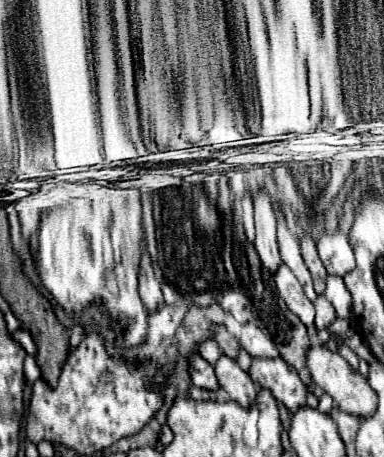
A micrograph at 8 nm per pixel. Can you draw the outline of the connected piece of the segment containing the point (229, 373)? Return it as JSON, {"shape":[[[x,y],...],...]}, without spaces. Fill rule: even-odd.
{"shape":[[[221,356],[215,364],[215,374],[219,380],[219,386],[229,394],[231,400],[235,400],[241,406],[249,406],[257,396],[257,386],[249,378],[247,372],[243,372],[237,364],[237,360],[229,356]]]}

